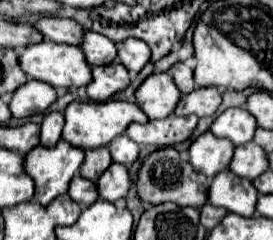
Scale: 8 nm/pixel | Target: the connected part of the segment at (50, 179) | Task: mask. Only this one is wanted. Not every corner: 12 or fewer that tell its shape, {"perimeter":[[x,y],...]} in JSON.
{"perimeter":[[60,139],[34,147],[24,173],[32,201],[48,205],[68,191],[84,151]]}

